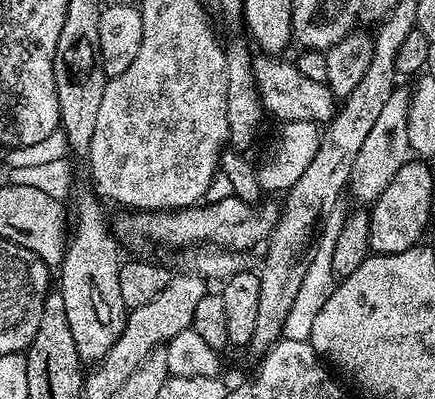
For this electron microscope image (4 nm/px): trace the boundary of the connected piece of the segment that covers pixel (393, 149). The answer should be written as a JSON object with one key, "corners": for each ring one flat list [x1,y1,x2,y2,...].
{"corners":[[395,88,393,95,389,95,385,107,379,112,377,120,373,122,361,151,357,151,357,160,353,163,349,186,349,193,352,193,357,200,374,203,381,195,381,191,389,187,389,179,393,179,393,175,397,175,397,171,401,171,401,167,405,167,405,163,412,160,408,125,410,102,410,88]]}

